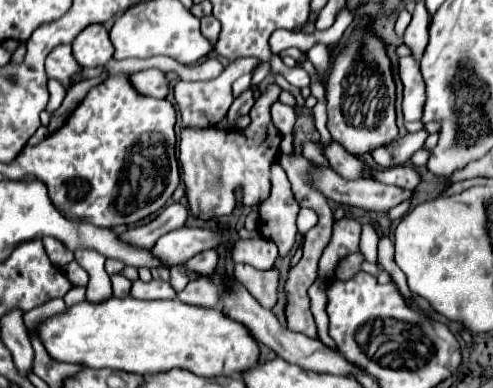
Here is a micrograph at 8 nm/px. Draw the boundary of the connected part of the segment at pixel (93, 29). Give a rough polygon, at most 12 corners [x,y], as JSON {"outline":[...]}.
{"outline":[[103,24],[83,28],[73,40],[79,66],[111,60],[113,44]]}

